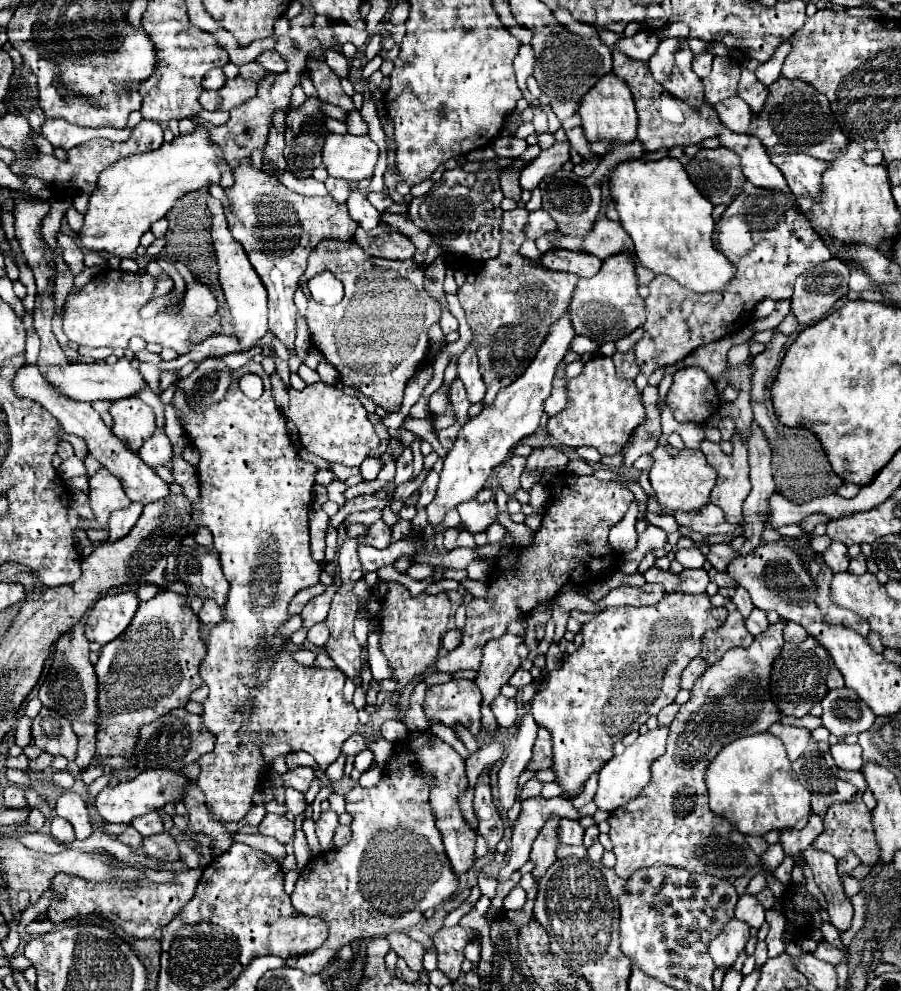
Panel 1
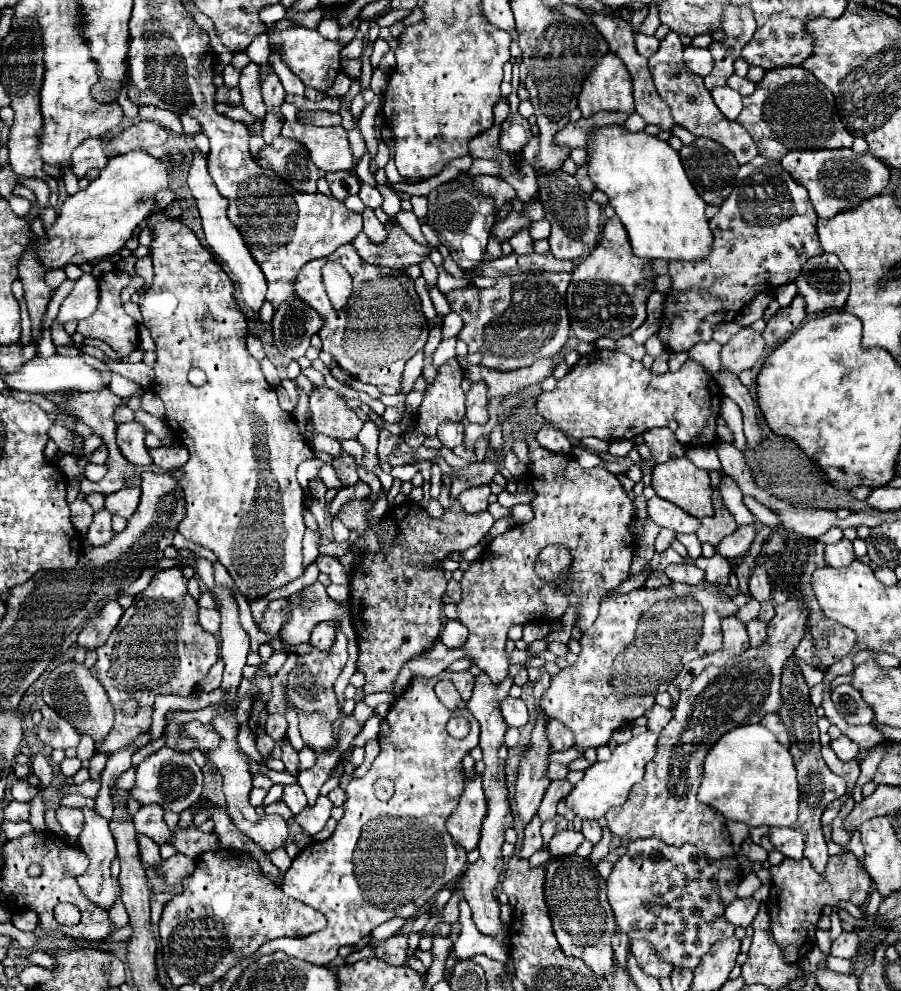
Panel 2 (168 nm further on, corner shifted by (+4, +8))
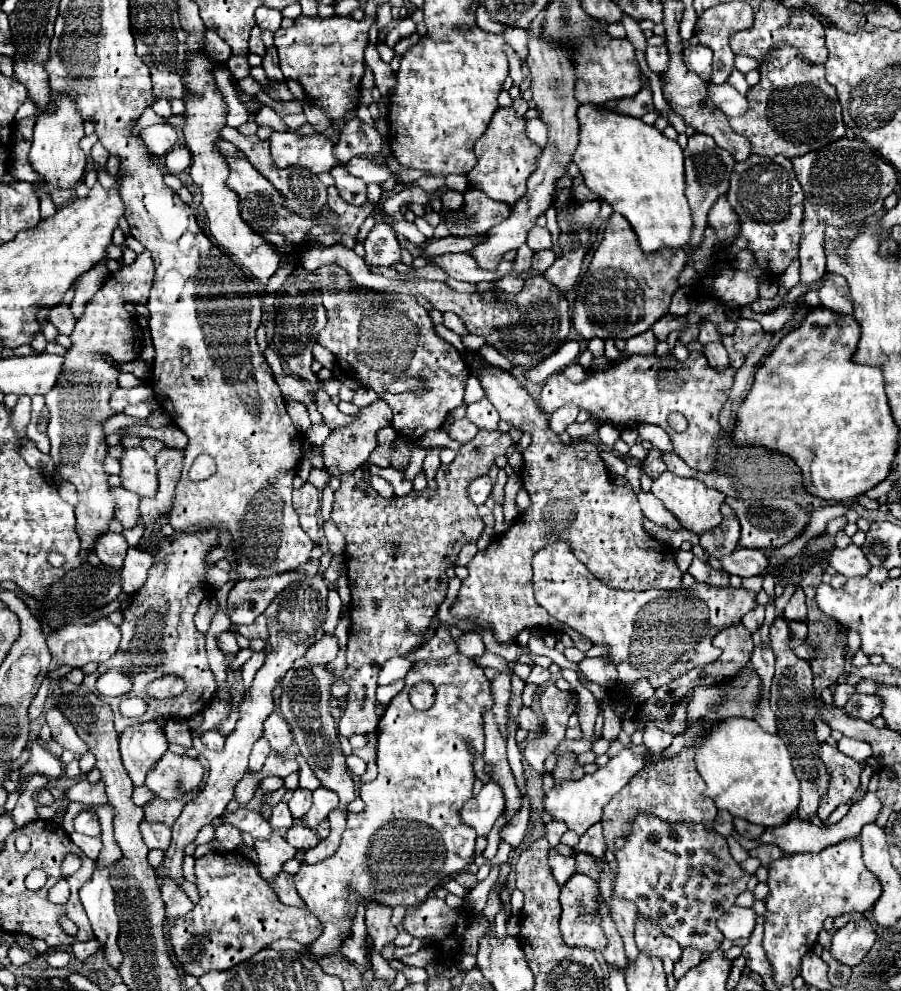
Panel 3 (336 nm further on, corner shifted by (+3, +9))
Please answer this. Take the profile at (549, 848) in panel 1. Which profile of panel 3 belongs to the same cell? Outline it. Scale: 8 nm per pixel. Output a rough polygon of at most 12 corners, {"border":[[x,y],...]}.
{"border":[[563,753],[553,769],[555,785],[583,777],[577,753]]}

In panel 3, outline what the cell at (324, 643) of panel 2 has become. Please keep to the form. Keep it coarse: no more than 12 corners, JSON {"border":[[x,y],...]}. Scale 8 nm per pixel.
{"border":[[321,637],[307,653],[311,663],[327,665],[339,653],[335,637]]}

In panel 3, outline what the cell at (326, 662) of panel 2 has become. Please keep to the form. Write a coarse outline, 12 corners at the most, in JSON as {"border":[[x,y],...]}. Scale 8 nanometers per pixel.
{"border":[[305,657],[283,677],[281,715],[309,767],[357,797],[331,717],[333,675]]}

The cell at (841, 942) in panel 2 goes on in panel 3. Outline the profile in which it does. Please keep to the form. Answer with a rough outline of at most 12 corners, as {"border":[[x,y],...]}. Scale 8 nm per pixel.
{"border":[[869,919],[849,921],[833,933],[831,957],[855,967],[877,933]]}

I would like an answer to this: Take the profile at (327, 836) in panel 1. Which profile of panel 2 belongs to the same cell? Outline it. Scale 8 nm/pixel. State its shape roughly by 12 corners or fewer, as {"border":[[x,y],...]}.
{"border":[[318,796],[312,808],[296,816],[306,834],[314,836],[326,826],[332,802]]}

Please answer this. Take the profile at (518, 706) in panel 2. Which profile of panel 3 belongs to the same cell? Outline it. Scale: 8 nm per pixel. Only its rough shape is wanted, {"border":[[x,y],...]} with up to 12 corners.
{"border":[[521,707],[521,729],[543,733],[543,723],[529,707]]}

